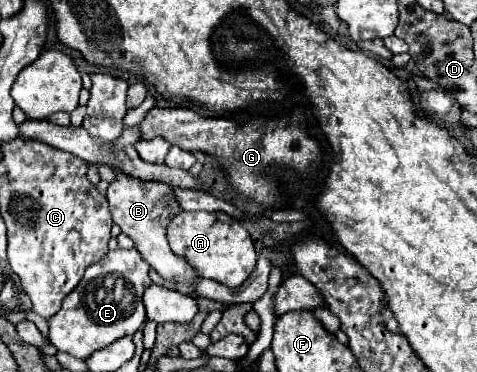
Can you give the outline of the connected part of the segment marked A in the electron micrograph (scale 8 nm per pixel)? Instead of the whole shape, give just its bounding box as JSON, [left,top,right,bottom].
[167,212,257,286]

